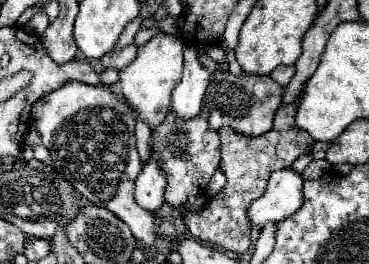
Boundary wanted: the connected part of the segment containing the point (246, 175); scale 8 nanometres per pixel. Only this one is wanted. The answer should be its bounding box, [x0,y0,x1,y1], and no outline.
[182,102,314,246]

